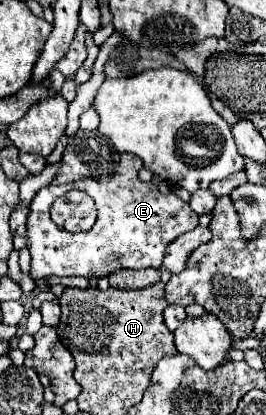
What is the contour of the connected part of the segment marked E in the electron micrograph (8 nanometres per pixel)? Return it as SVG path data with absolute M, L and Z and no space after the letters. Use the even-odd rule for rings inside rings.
M123 153L117 173L111 181L85 179L67 185L43 187L33 197L27 217L27 249L31 253L29 275L33 279L43 279L49 275L75 275L97 279L103 275L111 275L119 269L161 267L167 245L179 235L195 229L199 225L199 215L189 207L189 203L181 201L177 195L161 195L153 183L139 181L137 173L141 167L141 159ZM69 189L81 189L95 201L97 221L89 229L89 233L69 235L65 229L59 229L49 219L49 207L57 199L57 193L67 193Z

